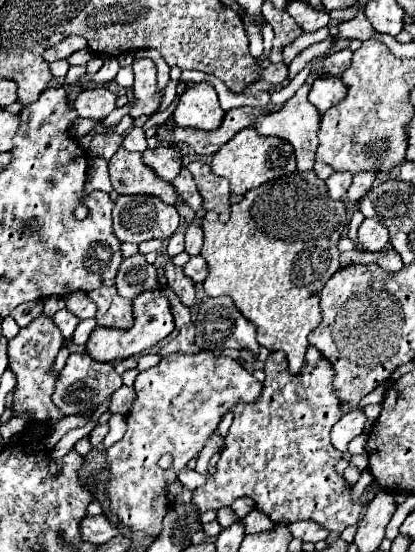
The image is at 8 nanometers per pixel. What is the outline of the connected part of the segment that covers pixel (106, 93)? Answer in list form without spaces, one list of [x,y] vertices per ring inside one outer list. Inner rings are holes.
[[[105,87],[87,89],[77,97],[75,109],[77,109],[79,117],[89,117],[89,119],[101,121],[115,109],[115,99],[117,99],[117,95]]]

